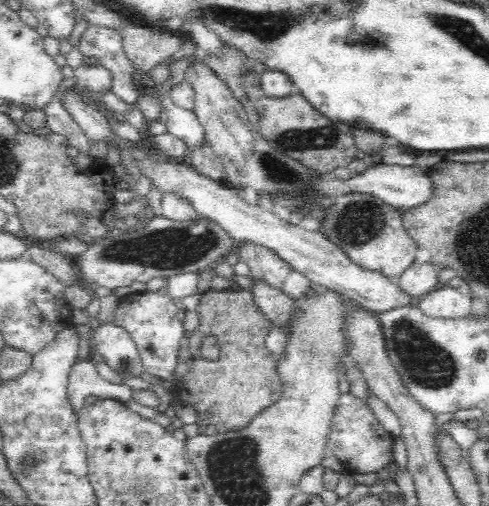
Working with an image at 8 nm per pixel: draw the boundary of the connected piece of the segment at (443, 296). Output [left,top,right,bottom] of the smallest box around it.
[415,285,473,319]

